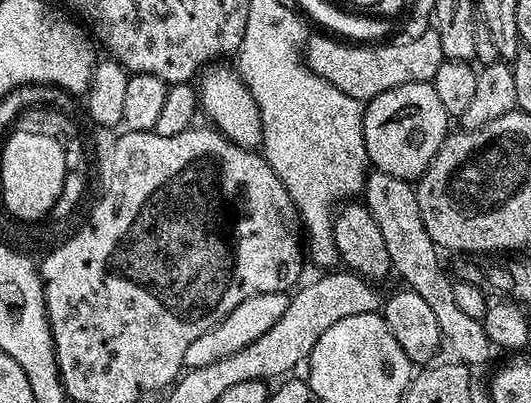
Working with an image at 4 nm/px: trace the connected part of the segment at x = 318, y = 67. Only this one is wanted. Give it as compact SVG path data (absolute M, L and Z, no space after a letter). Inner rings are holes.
M435 27L428 28L426 34L399 38L393 44L341 42L331 35L320 35L309 35L302 53L304 63L314 74L318 74L318 78L326 78L330 86L338 86L342 94L361 102L373 100L386 90L394 90L394 86L429 83L444 61L442 38L438 38Z

